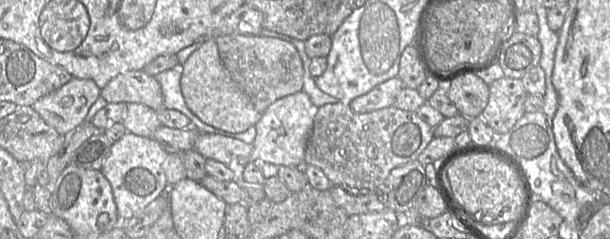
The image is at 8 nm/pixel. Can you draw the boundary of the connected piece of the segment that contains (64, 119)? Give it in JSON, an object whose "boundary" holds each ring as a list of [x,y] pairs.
{"boundary":[[[72,76],[67,83],[40,97],[31,106],[47,124],[60,134],[65,134],[85,121],[89,108],[98,97],[100,97],[100,88],[93,80]]]}

